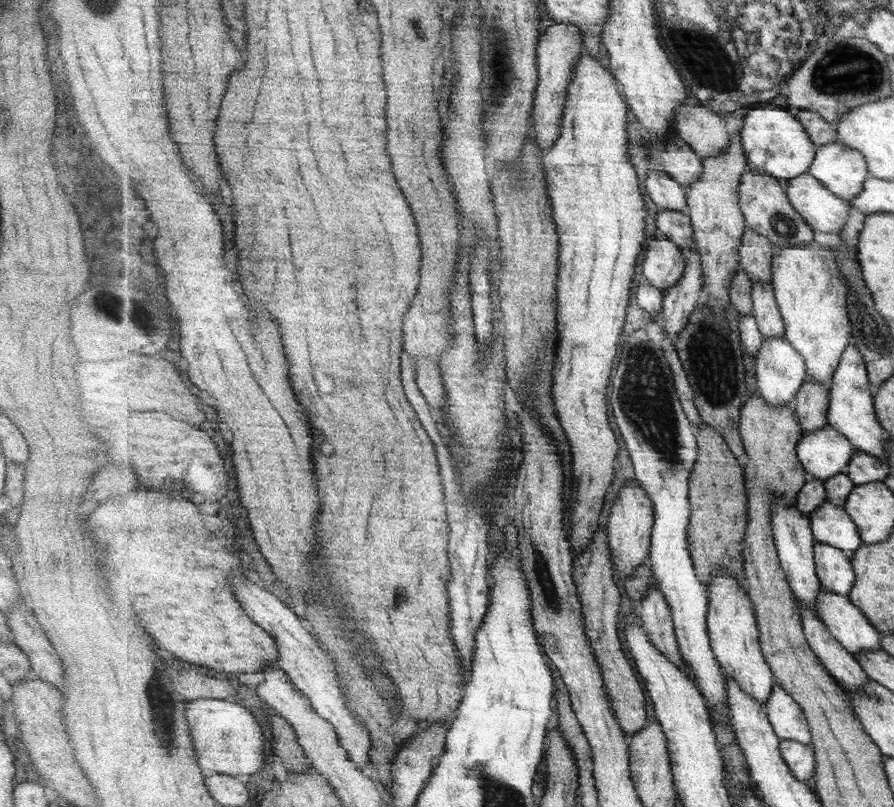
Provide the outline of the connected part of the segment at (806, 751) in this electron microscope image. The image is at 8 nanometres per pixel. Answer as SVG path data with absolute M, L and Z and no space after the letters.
M782 739L780 748L783 759L785 759L787 765L791 768L791 772L799 780L805 782L805 780L809 780L811 776L814 776L818 757L815 756L815 751L811 745L795 740Z

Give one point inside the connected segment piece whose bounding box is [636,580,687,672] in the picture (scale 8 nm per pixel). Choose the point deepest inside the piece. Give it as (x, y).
(656, 614)

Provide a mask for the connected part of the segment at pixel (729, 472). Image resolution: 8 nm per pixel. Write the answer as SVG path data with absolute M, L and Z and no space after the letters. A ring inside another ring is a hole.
M703 421L698 427L698 460L690 482L692 506L690 552L698 577L711 584L719 571L729 571L742 587L748 585L744 571L743 544L749 520L745 468L717 429Z

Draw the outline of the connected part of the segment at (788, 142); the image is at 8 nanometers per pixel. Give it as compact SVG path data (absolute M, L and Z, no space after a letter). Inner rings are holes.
M775 106L749 108L739 132L749 169L782 179L797 178L810 172L819 146L811 141L805 126L788 110Z

